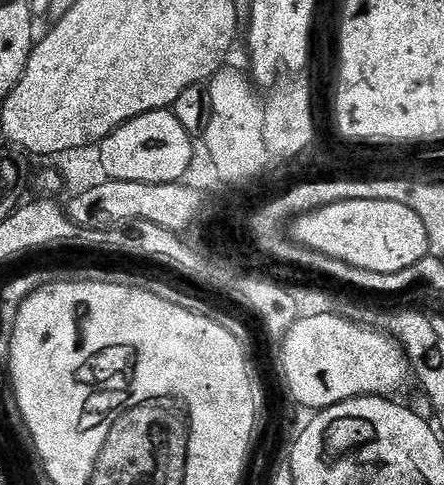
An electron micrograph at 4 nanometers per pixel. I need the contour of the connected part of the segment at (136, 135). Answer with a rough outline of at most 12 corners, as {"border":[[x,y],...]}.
{"border":[[174,110],[130,119],[102,143],[108,180],[177,183],[193,136]]}

